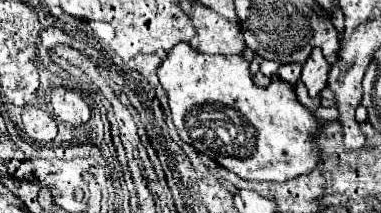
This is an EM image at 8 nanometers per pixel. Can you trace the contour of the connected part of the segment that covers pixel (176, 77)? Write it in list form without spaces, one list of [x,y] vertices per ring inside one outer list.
[[[185,42],[167,52],[157,76],[169,96],[173,124],[181,140],[193,146],[197,152],[213,158],[223,168],[253,182],[285,182],[301,174],[309,174],[315,168],[319,156],[311,138],[319,128],[319,120],[297,102],[295,86],[279,76],[273,76],[269,88],[257,88],[249,74],[249,62],[243,56],[209,56],[193,50]]]

